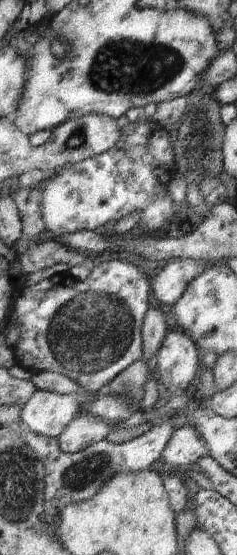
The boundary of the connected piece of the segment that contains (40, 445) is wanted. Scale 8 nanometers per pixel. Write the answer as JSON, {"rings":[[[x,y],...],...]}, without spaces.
{"rings":[[[164,417],[155,422],[155,426],[148,432],[131,441],[116,444],[107,439],[74,454],[63,451],[58,438],[38,434],[24,424],[22,424],[22,437],[28,447],[33,449],[44,463],[46,501],[50,511],[54,511],[60,517],[60,513],[66,505],[94,498],[94,495],[97,495],[98,491],[117,474],[138,473],[138,471],[149,469],[159,457],[162,457],[167,444],[179,427],[180,425],[174,418]]]}

